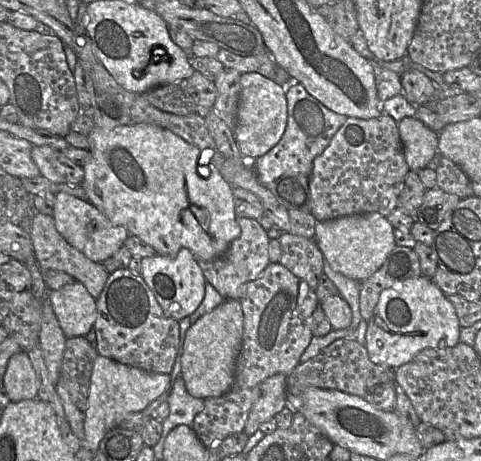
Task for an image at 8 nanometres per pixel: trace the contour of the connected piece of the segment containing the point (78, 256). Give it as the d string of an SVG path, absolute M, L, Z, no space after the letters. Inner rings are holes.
M34 211L31 218L30 235L34 247L34 255L40 271L57 270L71 275L81 282L90 295L97 299L101 294L110 273L101 265L88 259L82 252L72 247L58 232L52 216Z

